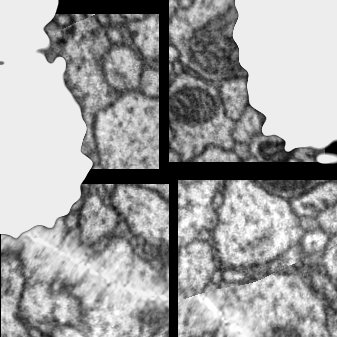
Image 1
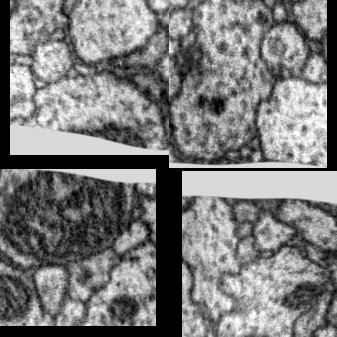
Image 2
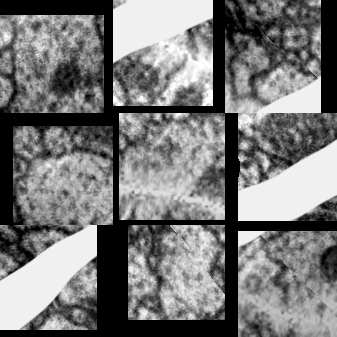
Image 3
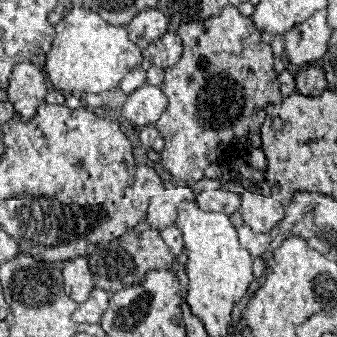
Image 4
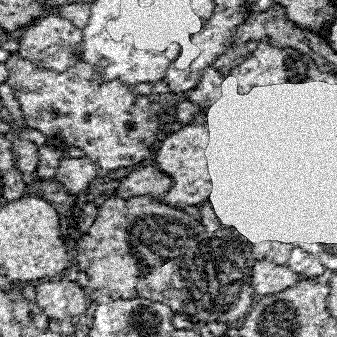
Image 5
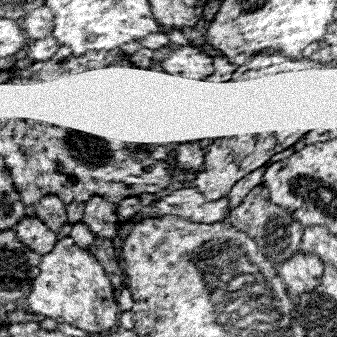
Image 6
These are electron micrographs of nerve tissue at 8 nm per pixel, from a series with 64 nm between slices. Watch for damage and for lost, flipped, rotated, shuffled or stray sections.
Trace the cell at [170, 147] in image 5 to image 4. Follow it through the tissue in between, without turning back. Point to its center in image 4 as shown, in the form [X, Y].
[220, 271]

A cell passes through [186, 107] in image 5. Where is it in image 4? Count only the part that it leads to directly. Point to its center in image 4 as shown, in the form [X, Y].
[212, 199]

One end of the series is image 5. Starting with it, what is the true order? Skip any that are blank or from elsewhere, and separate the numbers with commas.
5, 2, 1, 3, 6, 4

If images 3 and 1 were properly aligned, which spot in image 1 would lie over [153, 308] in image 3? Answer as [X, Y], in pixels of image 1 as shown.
[208, 241]

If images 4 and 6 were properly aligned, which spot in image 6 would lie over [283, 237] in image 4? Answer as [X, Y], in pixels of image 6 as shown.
[210, 48]

